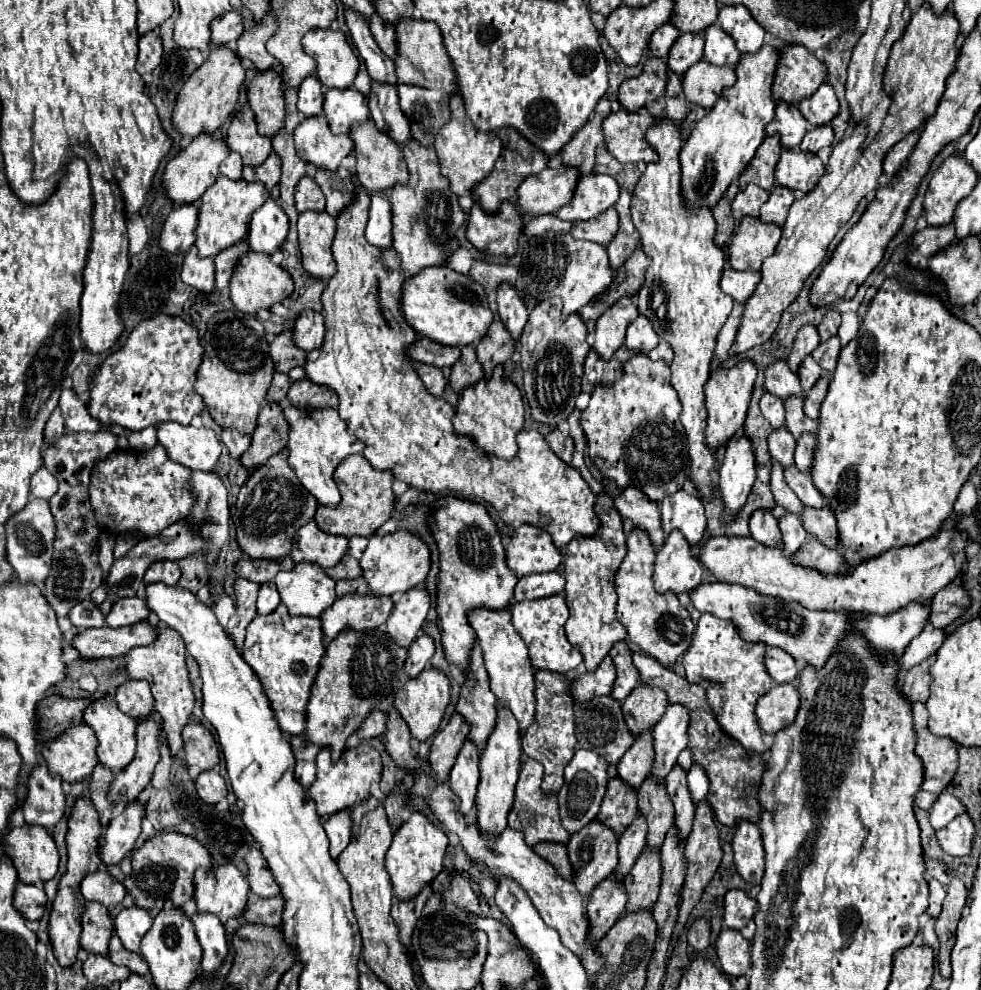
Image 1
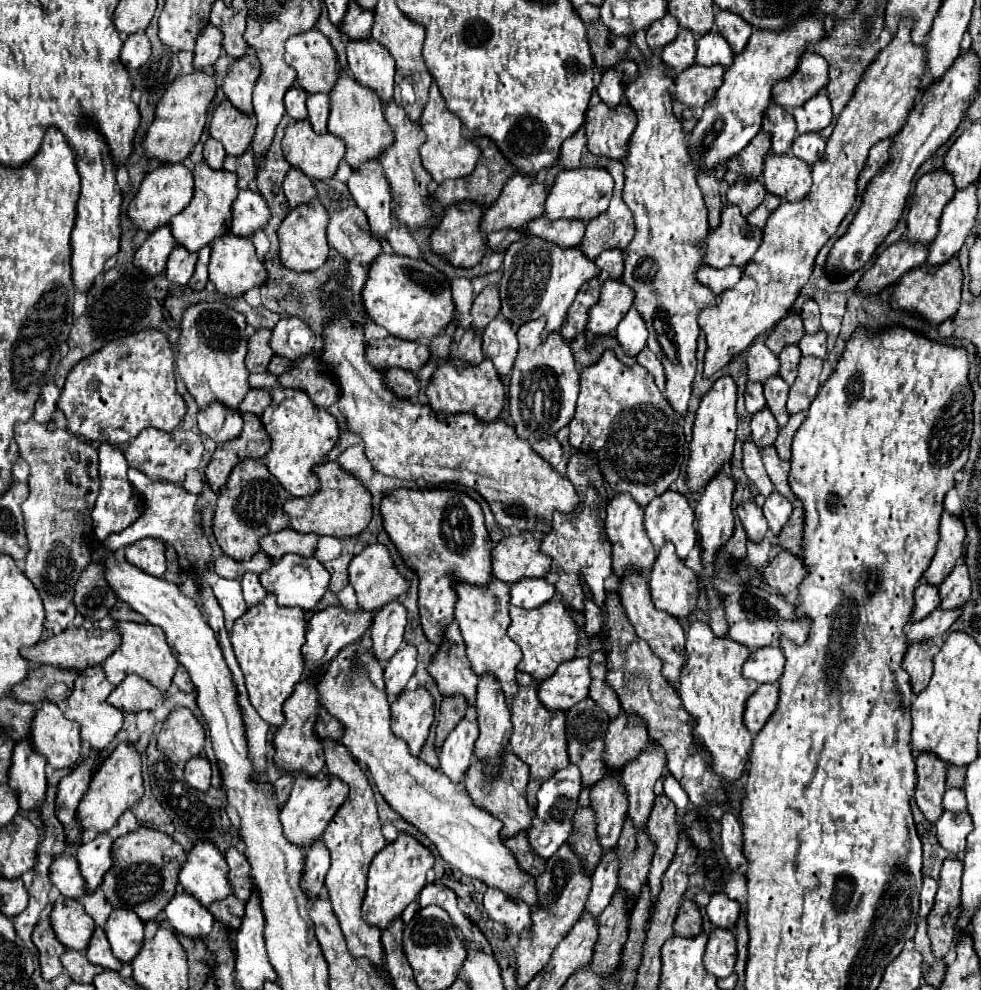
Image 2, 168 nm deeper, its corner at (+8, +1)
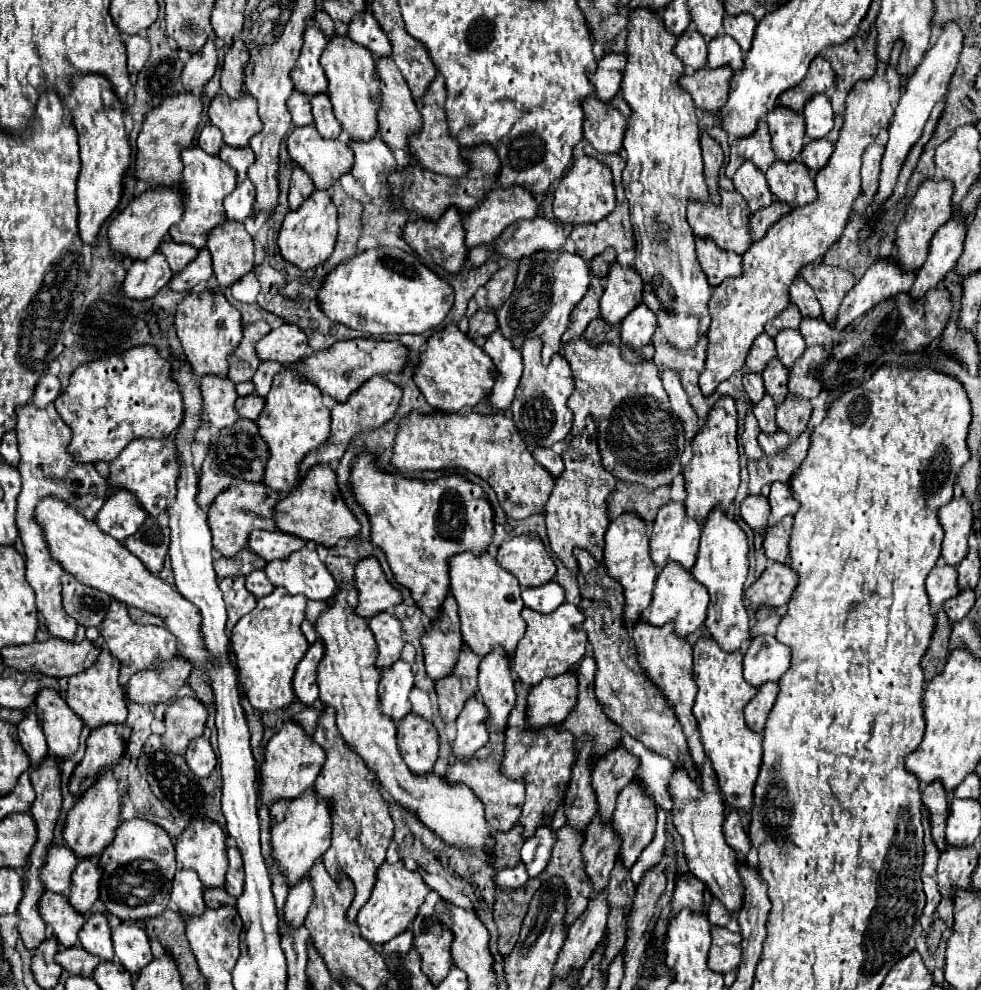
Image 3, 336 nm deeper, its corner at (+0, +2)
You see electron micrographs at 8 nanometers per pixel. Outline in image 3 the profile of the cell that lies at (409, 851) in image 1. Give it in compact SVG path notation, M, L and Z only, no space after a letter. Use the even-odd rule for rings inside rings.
M397 861L393 865L383 863L377 871L377 883L373 887L371 899L361 907L357 915L357 925L361 929L363 939L369 943L387 943L399 933L403 933L411 919L417 915L419 905L425 901L429 895L429 885L423 881L419 871L409 871L403 861Z

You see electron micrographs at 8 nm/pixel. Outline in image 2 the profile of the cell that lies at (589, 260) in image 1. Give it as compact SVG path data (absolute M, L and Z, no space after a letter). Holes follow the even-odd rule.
M527 236L513 242L505 252L503 278L499 284L501 290L501 316L511 320L511 326L517 330L521 324L541 318L547 318L545 332L557 332L567 316L569 306L575 300L577 290L583 282L597 276L599 270L595 262L587 260L579 248L559 248L541 238Z

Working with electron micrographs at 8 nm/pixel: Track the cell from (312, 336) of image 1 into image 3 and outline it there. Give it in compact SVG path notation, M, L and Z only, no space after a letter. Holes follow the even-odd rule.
M283 323L257 343L257 355L261 361L279 361L283 365L295 363L309 353L307 333L293 323Z

